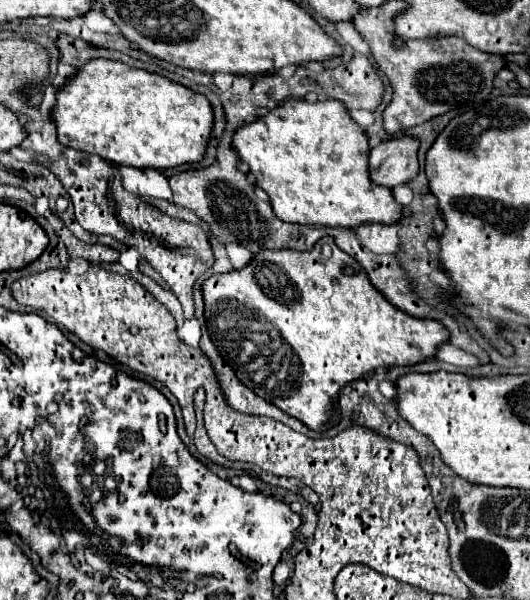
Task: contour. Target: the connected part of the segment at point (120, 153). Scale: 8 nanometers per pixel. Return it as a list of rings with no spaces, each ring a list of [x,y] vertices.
[[[94,58],[58,88],[52,120],[58,128],[58,140],[74,150],[84,150],[112,164],[134,168],[174,168],[202,158],[212,128],[212,108],[206,96],[196,94],[182,84],[174,84],[164,76],[136,70],[122,62]]]

